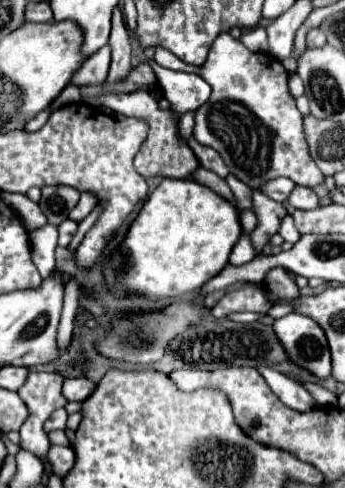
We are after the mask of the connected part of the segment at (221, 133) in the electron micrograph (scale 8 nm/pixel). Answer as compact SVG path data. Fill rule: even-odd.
M224 33L214 41L212 55L208 55L206 63L200 67L186 65L162 47L156 47L156 63L172 71L196 73L212 87L210 99L202 105L202 109L196 111L194 137L200 143L216 149L228 165L230 173L252 187L258 227L250 235L250 239L254 251L260 253L270 237L278 233L282 219L288 215L286 207L282 203L276 203L274 199L268 199L268 195L264 195L260 187L276 177L288 177L296 185L310 187L324 183L324 175L310 157L302 113L298 111L296 99L290 95L288 89L288 71L276 57L268 57L266 53L252 53L230 33Z

